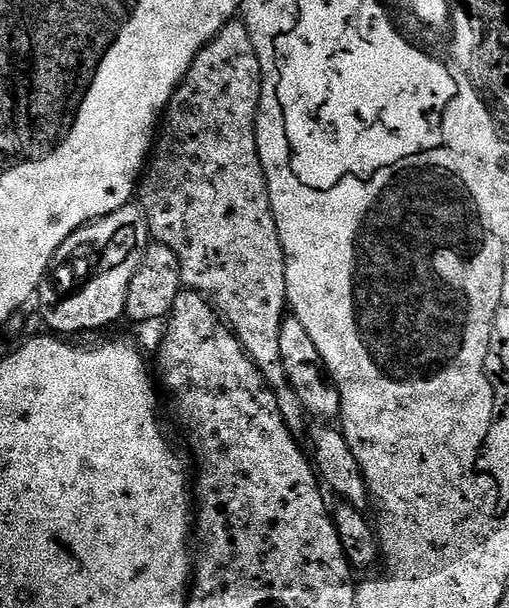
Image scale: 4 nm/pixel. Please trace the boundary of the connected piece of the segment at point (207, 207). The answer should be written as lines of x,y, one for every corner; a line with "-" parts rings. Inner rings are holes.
227,24
213,39
206,41
189,63
184,73
184,80
170,96
170,102
160,117
160,124
156,129
156,140
152,145
152,152
145,162
137,182
137,208
141,209
145,228
155,242
163,244
175,253
178,270
181,273
181,284
187,290
201,293
210,302
215,313
224,322
227,329
234,334
234,338
242,345
247,356
259,370
279,368
278,335
279,327
287,308
286,300
286,262
282,258
282,248
278,242
278,232
274,226
274,217
270,214
270,198
266,196
266,178
262,175
262,164
258,159
256,144
256,58
252,46
247,40
245,28

